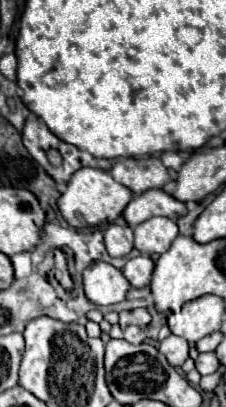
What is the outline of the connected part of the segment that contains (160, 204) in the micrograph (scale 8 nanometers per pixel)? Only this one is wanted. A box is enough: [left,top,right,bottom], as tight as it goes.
[122,190,188,226]

